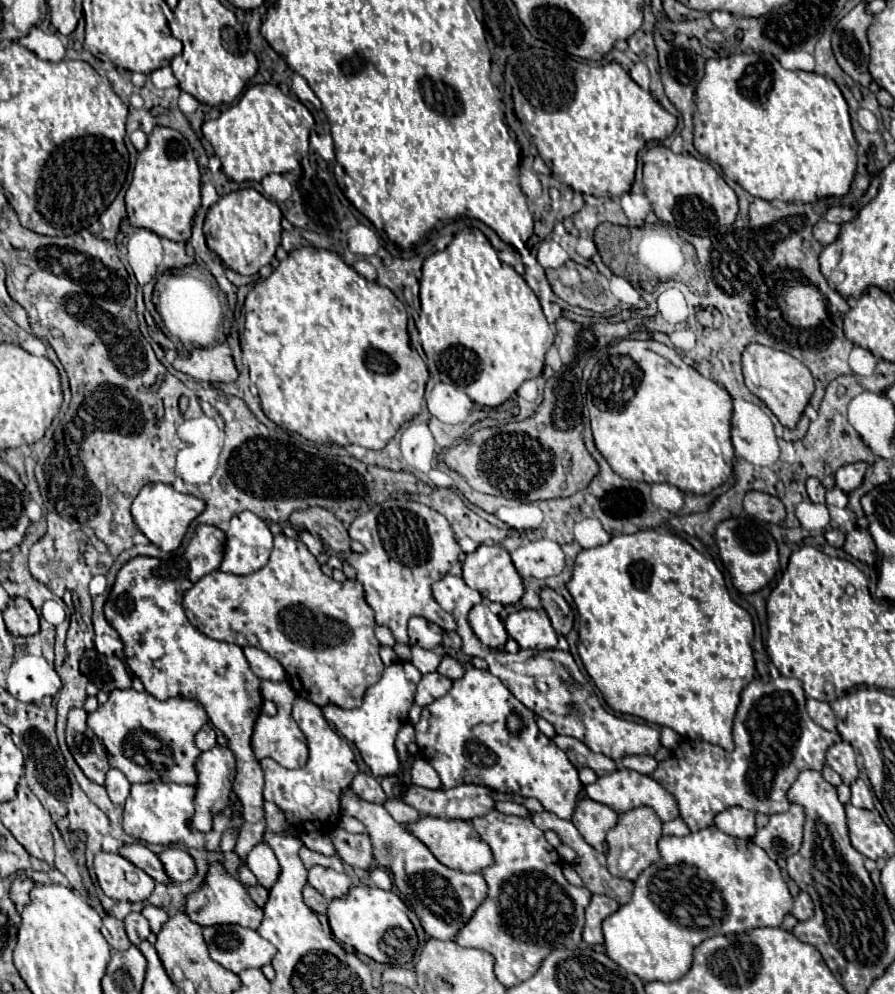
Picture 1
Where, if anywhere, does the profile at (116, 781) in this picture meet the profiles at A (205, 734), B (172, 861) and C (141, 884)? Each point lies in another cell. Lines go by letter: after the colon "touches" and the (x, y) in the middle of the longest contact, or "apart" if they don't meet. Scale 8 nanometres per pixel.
A: apart
B: apart
C: apart

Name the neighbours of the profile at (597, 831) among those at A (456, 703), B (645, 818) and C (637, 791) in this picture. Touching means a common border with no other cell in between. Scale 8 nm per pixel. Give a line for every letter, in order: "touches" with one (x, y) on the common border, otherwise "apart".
A: touches (573, 809)
B: touches (607, 832)
C: touches (604, 804)

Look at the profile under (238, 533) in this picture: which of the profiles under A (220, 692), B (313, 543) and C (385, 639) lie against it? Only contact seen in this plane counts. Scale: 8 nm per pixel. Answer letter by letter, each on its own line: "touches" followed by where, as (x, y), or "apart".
A: touches (224, 549)
B: apart
C: apart

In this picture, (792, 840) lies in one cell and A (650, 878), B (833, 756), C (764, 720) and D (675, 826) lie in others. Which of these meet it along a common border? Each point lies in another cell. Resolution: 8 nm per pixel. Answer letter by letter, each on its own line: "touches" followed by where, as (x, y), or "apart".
A: touches (763, 850)
B: apart
C: touches (781, 812)
D: apart

